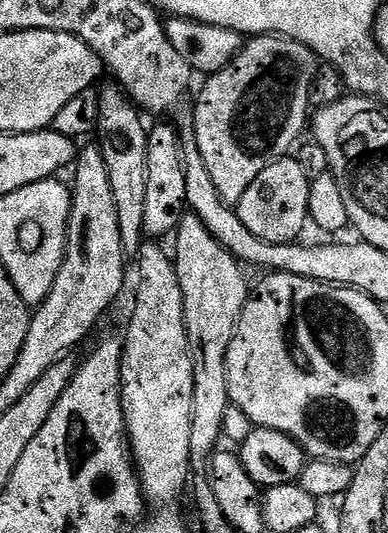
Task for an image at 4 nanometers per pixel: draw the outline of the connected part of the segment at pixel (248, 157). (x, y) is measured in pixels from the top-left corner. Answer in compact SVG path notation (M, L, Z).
M265 34L252 37L225 69L204 81L207 83L193 105L195 139L222 202L238 204L241 196L245 196L245 188L261 176L269 163L288 157L296 149L297 143L304 137L303 129L309 126L309 88L316 69L315 53L308 46L292 38Z

